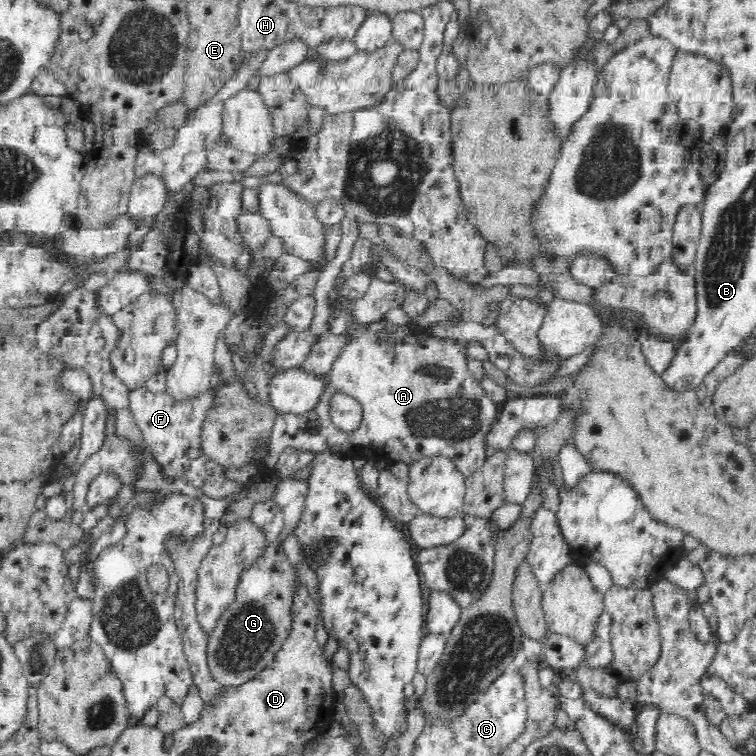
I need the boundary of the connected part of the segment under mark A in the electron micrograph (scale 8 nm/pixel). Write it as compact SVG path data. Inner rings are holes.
M384 318L372 324L356 323L345 331L351 334L352 342L342 350L342 354L334 362L328 390L322 393L318 406L308 414L278 414L269 436L266 456L262 460L261 468L269 473L273 472L278 456L290 446L306 457L314 453L335 453L351 460L356 458L377 460L387 463L388 466L398 461L410 465L424 457L444 456L454 462L465 478L471 477L481 469L489 455L486 434L496 425L501 407L484 393L481 384L478 384L467 368L466 345L433 338L418 326L399 327L388 323ZM425 365L438 365L450 369L450 373L454 376L448 382L433 380L422 371ZM342 393L355 398L363 411L360 427L349 433L336 428L330 417L331 398Z

